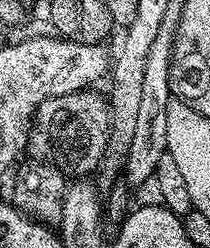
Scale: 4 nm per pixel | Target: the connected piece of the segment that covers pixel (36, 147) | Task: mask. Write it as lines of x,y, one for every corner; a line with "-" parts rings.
95,89
65,93
61,97
49,97
49,101
41,101
31,120
31,130
27,132
27,151
35,161
52,163
68,177
90,176
103,161
103,154
107,151
107,138
111,128
111,108
108,100
103,99

